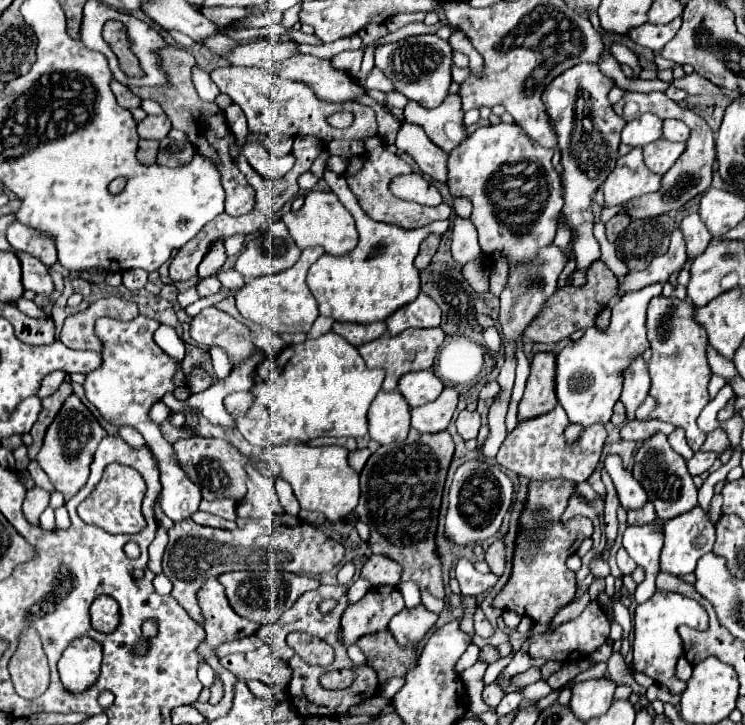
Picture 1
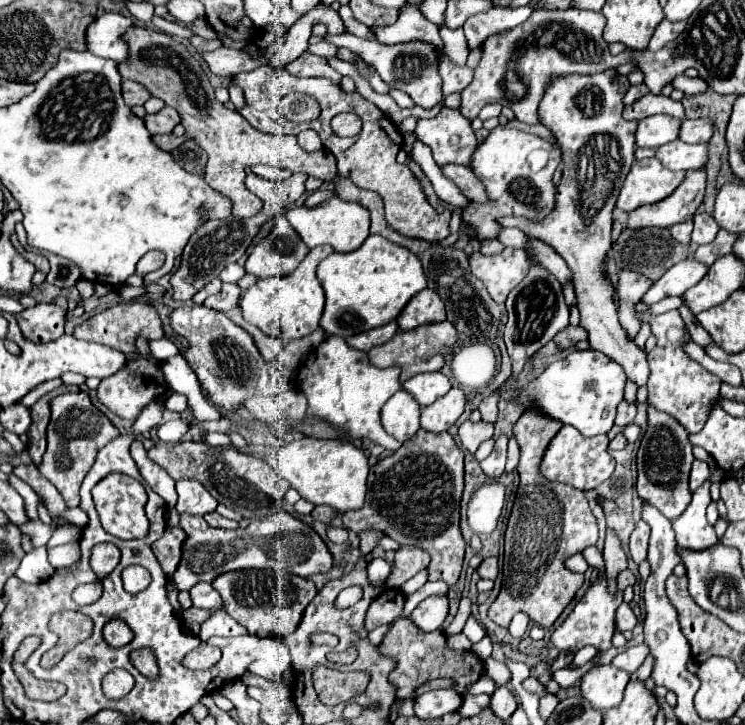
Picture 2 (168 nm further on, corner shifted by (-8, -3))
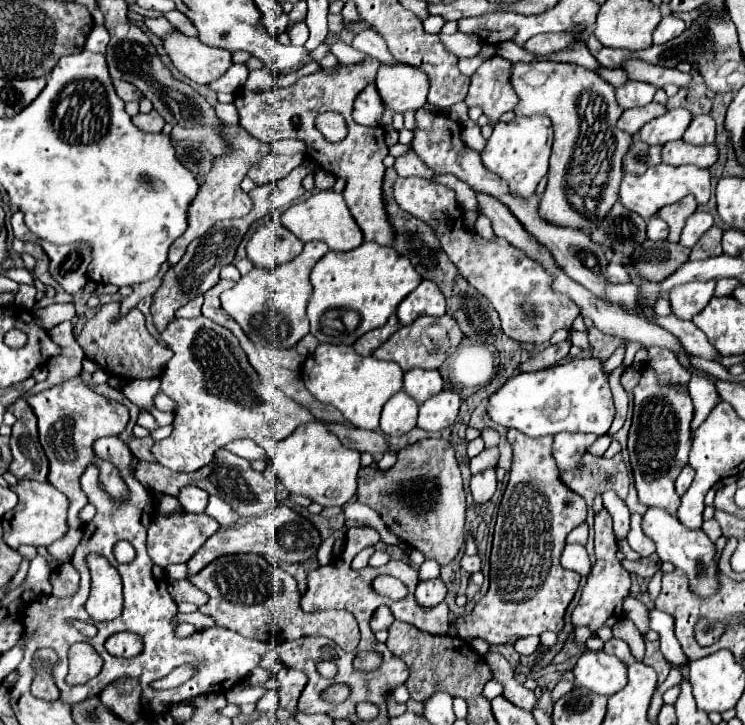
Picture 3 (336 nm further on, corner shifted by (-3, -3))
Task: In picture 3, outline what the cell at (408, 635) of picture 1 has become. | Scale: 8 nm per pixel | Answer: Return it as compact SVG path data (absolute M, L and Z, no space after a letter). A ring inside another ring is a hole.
M440 579L418 583L416 593L414 593L416 603L420 603L420 607L424 607L424 609L432 609L438 603L442 603L444 595L446 595L446 587L444 587L444 583Z

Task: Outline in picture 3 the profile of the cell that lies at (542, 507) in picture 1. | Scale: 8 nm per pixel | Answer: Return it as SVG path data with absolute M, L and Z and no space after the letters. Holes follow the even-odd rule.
M508 429L506 437L508 437L508 443L512 445L514 461L510 469L510 481L506 485L506 491L498 509L498 521L494 531L492 555L490 555L490 589L476 603L472 613L464 613L456 619L458 635L464 641L478 637L492 645L506 643L514 637L540 635L544 631L558 633L562 629L564 625L562 617L578 589L580 575L574 571L562 569L558 559L566 545L566 535L574 527L586 521L586 501L562 483L560 471L552 459L552 435L534 439L516 429Z

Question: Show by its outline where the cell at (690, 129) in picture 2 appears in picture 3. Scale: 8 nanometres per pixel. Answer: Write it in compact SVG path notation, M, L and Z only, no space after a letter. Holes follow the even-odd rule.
M696 115L682 139L692 145L706 145L706 143L714 143L714 137L716 137L714 119L710 115Z

